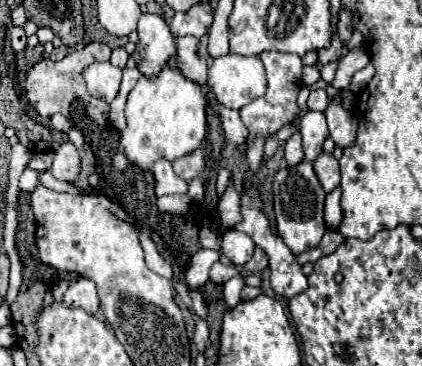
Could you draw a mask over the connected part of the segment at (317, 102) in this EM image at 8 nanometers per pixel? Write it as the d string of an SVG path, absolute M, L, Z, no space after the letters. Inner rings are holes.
M322 87L310 91L308 109L310 109L310 111L324 111L324 105L328 105L328 95L326 95L326 91L324 91Z

